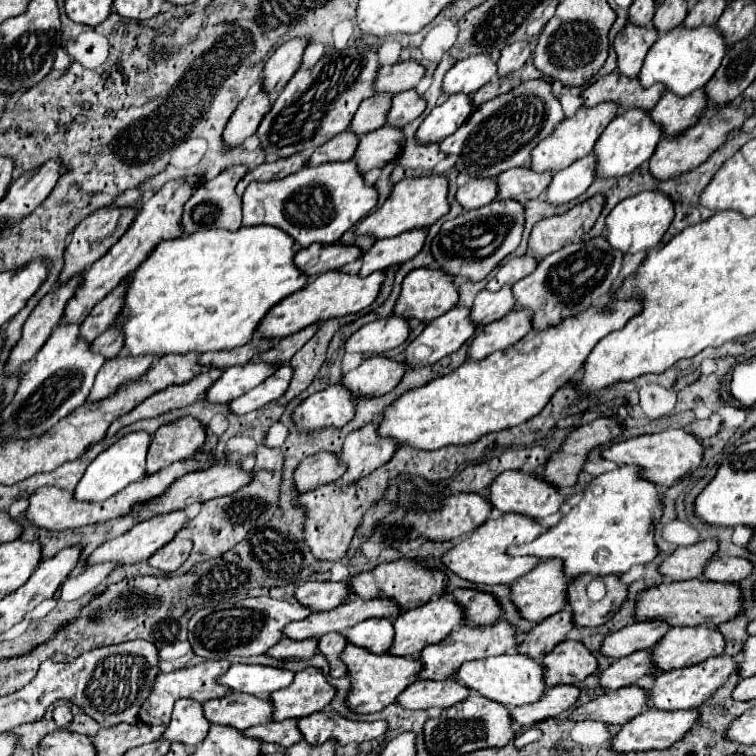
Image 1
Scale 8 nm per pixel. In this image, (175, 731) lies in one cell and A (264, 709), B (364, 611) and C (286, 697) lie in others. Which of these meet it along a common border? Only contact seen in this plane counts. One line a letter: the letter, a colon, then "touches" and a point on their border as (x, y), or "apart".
A: touches (204, 715)
B: apart
C: apart

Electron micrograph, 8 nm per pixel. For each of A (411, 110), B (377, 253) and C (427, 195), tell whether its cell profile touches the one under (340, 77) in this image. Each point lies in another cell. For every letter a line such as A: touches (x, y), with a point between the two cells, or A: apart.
A: apart
B: apart
C: apart

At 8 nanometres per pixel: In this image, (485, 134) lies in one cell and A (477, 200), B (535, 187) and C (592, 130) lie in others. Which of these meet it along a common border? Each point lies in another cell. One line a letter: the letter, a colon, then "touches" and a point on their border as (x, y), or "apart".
A: touches (483, 177)
B: touches (513, 167)
C: touches (541, 140)

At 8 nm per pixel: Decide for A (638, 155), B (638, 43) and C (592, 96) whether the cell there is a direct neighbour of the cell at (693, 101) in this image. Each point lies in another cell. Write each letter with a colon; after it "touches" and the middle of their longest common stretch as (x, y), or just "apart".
A: touches (657, 123)
B: apart
C: touches (658, 101)

